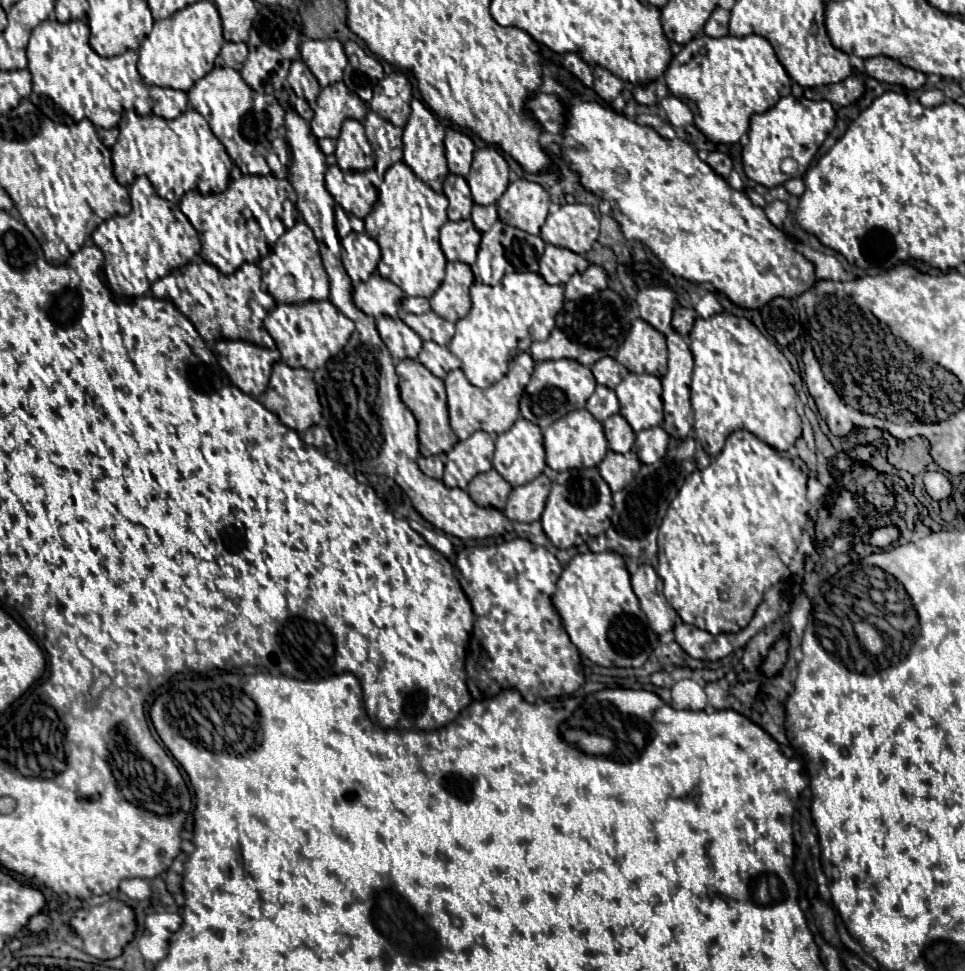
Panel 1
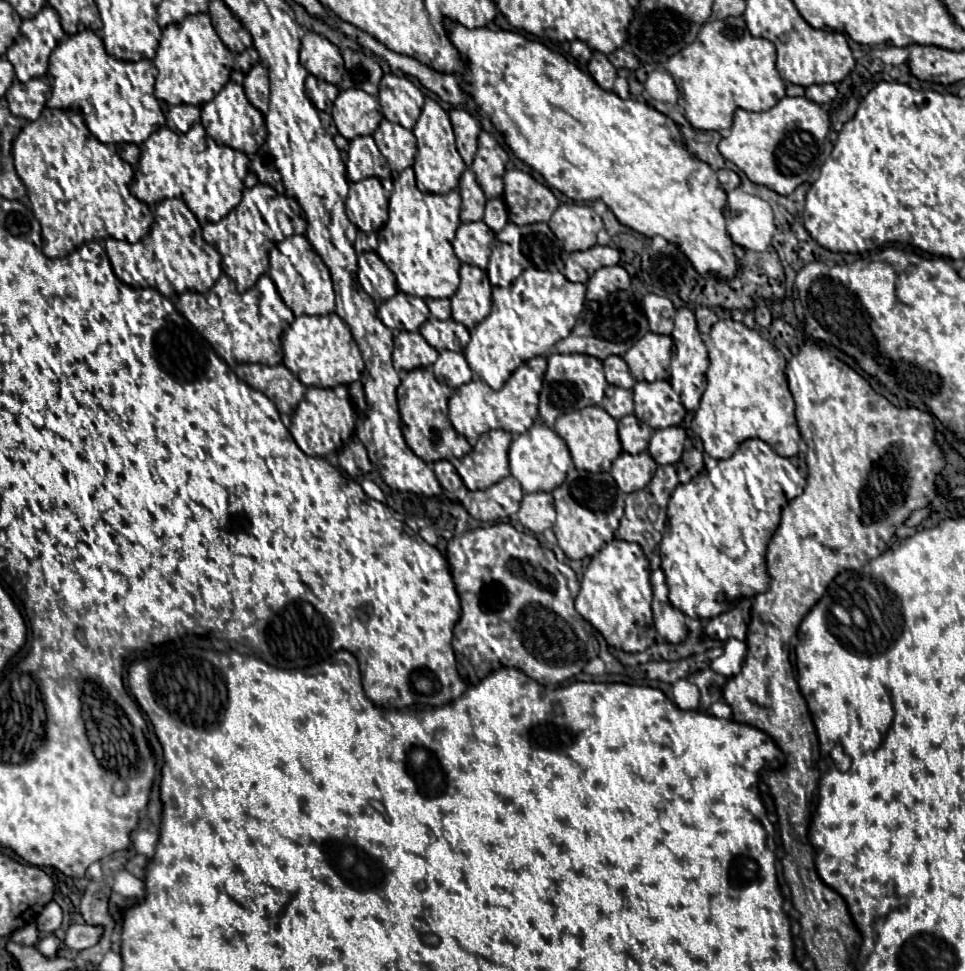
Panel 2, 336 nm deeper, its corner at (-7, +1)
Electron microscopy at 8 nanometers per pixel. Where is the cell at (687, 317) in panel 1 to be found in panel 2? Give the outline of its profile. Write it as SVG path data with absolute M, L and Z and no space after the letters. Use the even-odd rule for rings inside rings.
M701 306L695 310L695 316L697 316L697 326L699 326L701 334L707 334L711 330L711 326L717 322L717 314L711 308Z

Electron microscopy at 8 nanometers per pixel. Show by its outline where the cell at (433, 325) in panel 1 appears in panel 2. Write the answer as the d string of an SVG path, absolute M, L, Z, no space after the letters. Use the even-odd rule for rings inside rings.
M429 318L421 326L421 335L439 352L443 350L463 352L469 342L469 330L463 324L455 322L453 318L451 320Z

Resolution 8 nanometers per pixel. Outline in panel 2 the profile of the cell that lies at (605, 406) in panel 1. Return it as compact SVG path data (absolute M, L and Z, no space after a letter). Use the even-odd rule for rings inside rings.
M609 386L607 392L605 392L603 408L605 408L615 420L633 414L633 392L631 392L631 390L617 388L617 386Z

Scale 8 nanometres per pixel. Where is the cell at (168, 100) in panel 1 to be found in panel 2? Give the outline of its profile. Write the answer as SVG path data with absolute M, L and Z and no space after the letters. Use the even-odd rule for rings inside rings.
M179 104L179 106L169 106L167 108L167 127L173 131L186 133L193 124L199 122L199 106L189 106L189 104Z

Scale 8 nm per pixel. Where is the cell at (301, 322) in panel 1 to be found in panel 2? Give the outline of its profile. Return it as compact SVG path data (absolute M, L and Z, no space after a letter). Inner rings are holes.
M299 316L285 330L283 338L283 364L305 384L317 388L335 388L341 384L357 382L365 370L361 352L351 336L349 326L337 316Z

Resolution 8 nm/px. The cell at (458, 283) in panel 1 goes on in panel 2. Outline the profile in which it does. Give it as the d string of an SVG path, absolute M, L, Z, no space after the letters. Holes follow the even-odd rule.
M469 264L461 266L459 276L459 290L451 298L453 320L471 330L491 312L491 282L481 268Z

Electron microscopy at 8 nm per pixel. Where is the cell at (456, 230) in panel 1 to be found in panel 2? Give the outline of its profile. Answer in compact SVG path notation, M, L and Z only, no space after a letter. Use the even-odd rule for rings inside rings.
M469 222L459 226L453 248L463 264L487 270L494 240L495 232L485 222Z

